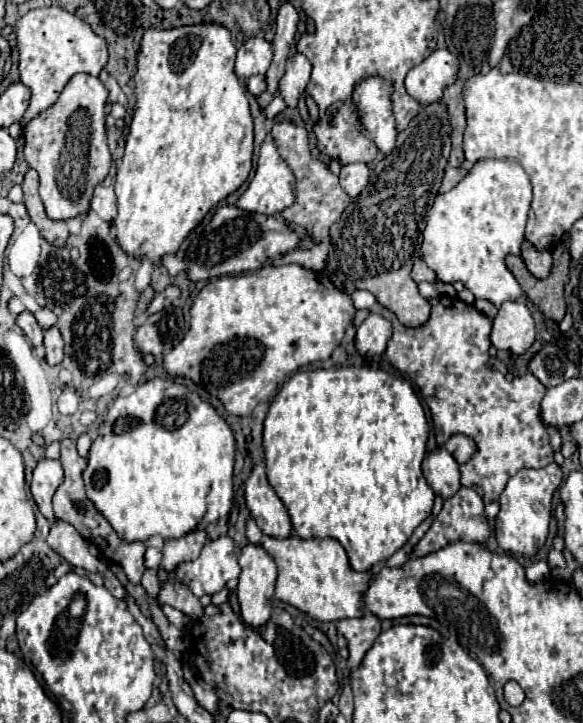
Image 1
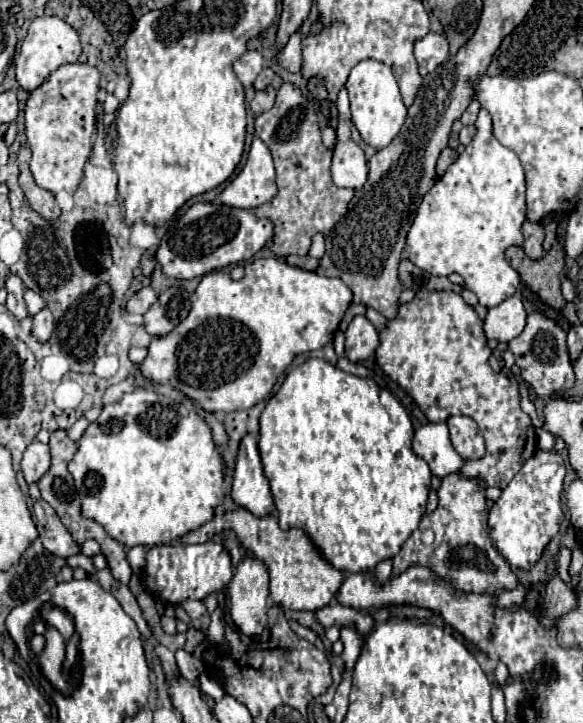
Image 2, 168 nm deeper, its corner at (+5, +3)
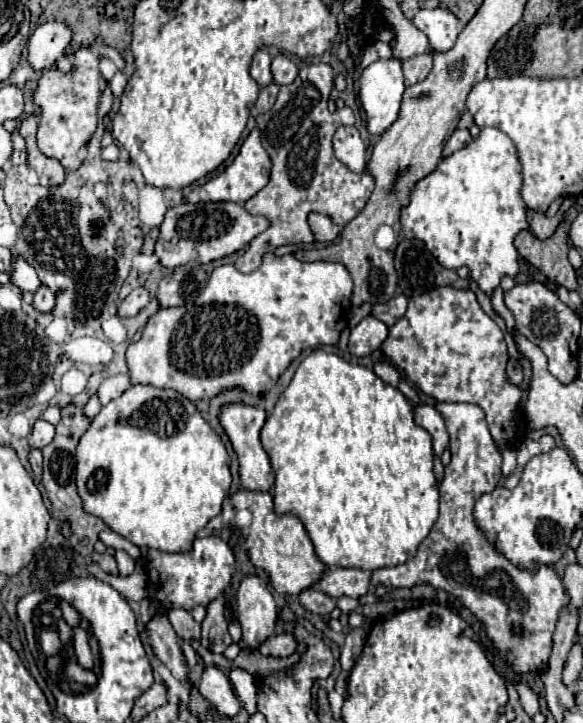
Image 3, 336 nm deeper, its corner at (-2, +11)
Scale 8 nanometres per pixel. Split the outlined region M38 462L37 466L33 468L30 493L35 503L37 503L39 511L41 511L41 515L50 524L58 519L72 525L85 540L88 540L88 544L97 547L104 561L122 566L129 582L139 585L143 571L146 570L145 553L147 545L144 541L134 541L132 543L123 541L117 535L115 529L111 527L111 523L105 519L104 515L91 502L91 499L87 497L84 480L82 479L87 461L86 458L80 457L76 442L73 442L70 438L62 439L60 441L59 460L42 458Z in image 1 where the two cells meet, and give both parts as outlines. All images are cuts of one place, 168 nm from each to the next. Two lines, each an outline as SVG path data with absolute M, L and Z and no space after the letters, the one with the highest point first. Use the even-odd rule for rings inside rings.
M66 438L60 441L59 462L64 469L64 480L62 480L61 486L57 489L52 500L56 518L72 525L85 540L88 540L88 544L97 547L104 561L107 561L107 563L117 563L118 566L122 566L122 570L125 570L129 582L139 585L142 579L141 576L144 573L143 571L146 570L146 543L144 541L134 541L132 543L123 541L117 535L115 529L111 527L111 523L105 519L104 515L91 502L91 499L87 497L84 480L82 479L87 461L86 458L80 457L76 448L76 442L73 442L72 439Z
M42 458L33 468L31 494L41 515L53 524L57 518L53 511L53 496L64 480L64 469L59 460Z

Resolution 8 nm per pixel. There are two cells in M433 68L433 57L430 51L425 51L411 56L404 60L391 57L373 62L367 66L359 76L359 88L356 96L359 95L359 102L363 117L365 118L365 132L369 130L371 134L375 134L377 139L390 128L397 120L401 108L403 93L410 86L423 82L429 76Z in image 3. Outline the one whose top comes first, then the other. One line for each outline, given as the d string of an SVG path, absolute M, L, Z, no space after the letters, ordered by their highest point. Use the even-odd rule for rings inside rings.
M430 51L417 52L416 56L400 61L406 88L426 80L433 68L433 57Z
M394 57L389 60L381 59L367 66L360 75L359 88L356 92L359 99L356 98L356 100L359 102L365 118L365 132L369 130L371 134L375 134L374 138L377 139L392 126L399 116L403 93L407 89L404 84L402 64L399 59Z

